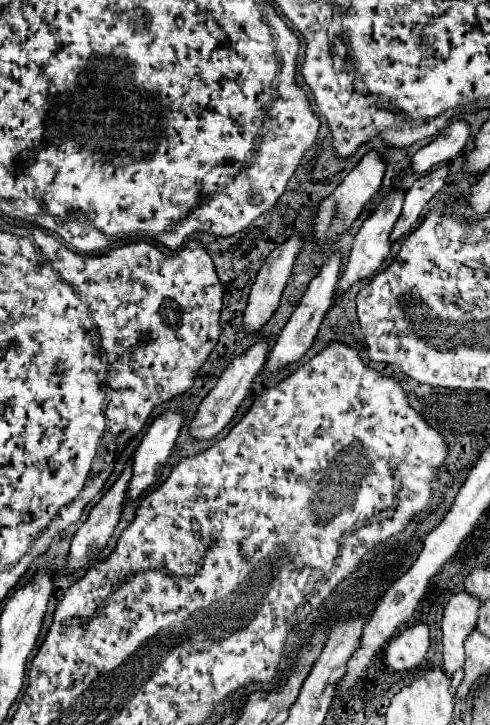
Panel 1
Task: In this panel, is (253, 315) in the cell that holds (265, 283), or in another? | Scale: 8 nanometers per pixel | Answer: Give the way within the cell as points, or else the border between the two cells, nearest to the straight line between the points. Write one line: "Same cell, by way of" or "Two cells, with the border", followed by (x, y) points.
Same cell, by way of (257, 298)

